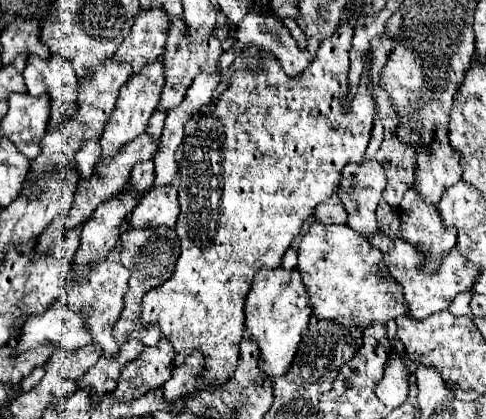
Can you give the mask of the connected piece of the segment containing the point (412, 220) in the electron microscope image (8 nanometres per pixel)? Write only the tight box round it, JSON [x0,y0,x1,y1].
[399,188,457,272]

